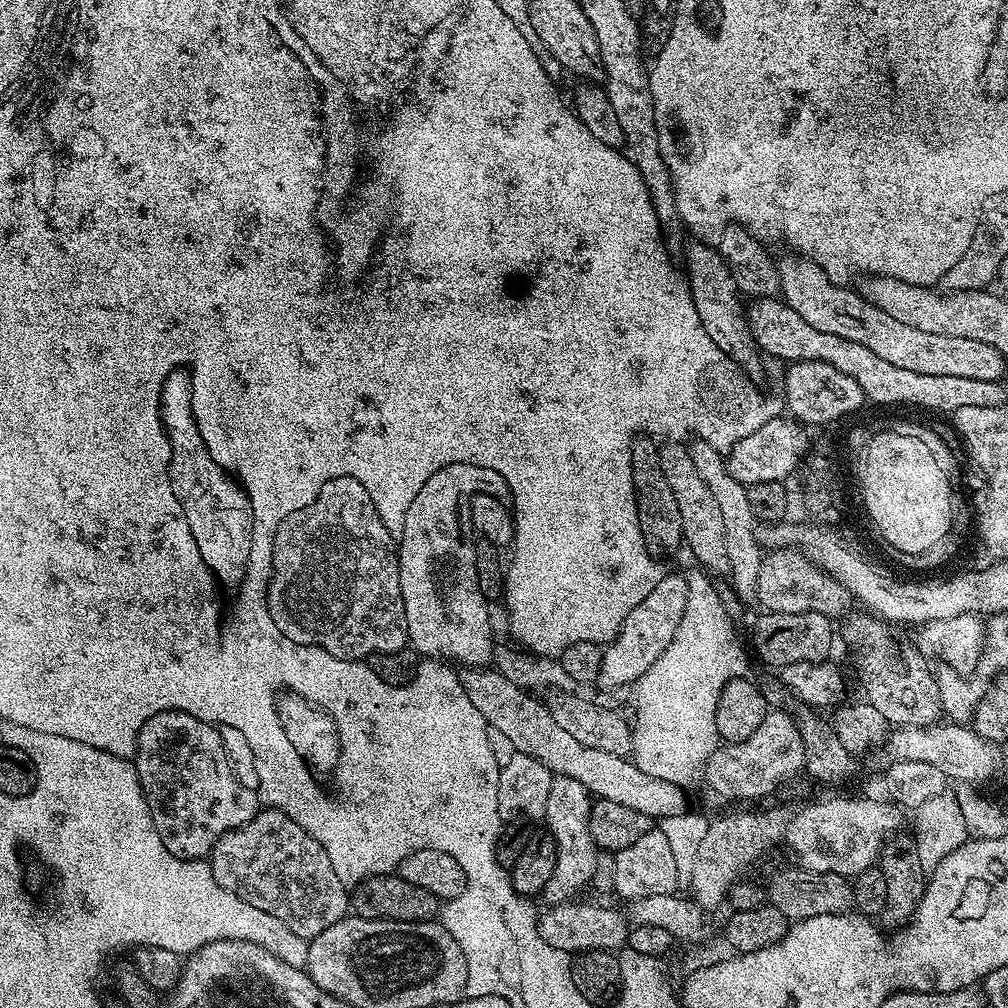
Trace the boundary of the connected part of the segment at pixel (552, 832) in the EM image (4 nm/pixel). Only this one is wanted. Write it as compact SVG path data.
M556 776L550 786L550 798L546 798L544 820L548 824L547 835L556 846L556 865L546 889L546 896L552 899L553 905L571 901L575 892L580 892L591 885L594 874L595 856L598 851L592 841L588 816L592 812L594 800L582 782L574 782L569 776Z

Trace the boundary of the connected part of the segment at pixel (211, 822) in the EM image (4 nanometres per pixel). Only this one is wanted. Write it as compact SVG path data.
M159 712L154 718L147 720L136 739L134 763L136 765L136 773L140 779L140 785L144 791L144 797L150 806L150 814L154 818L154 826L162 838L162 846L166 846L166 850L170 850L170 854L174 854L174 858L179 860L202 860L211 857L212 847L216 845L218 838L222 838L227 832L233 832L235 828L240 828L246 822L250 822L250 818L254 818L261 807L262 801L257 792L246 790L245 787L239 787L237 782L233 780L230 762L225 760L224 752L220 749L220 740L210 730L210 724L206 724L185 712Z

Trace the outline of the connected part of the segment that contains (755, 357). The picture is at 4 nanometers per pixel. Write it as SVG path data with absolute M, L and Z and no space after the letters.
M708 242L689 243L682 259L688 263L686 287L692 293L692 305L694 310L698 310L702 330L706 330L710 342L714 342L714 346L718 346L722 354L729 356L749 380L759 381L759 376L764 372L765 361L750 334L746 304L742 299L742 293L736 288L727 260Z

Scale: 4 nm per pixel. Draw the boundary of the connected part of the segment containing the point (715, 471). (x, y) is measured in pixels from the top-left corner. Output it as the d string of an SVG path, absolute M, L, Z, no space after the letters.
M693 439L690 444L690 451L694 458L694 466L698 466L698 474L702 474L706 486L710 486L710 491L714 493L714 498L718 501L718 507L721 510L724 525L726 525L726 554L730 558L728 572L730 577L732 576L730 587L740 597L741 601L755 601L758 572L762 559L762 551L760 552L762 544L758 539L758 532L752 529L754 526L757 527L758 521L750 510L748 489L730 475L721 449L710 446L704 440Z

